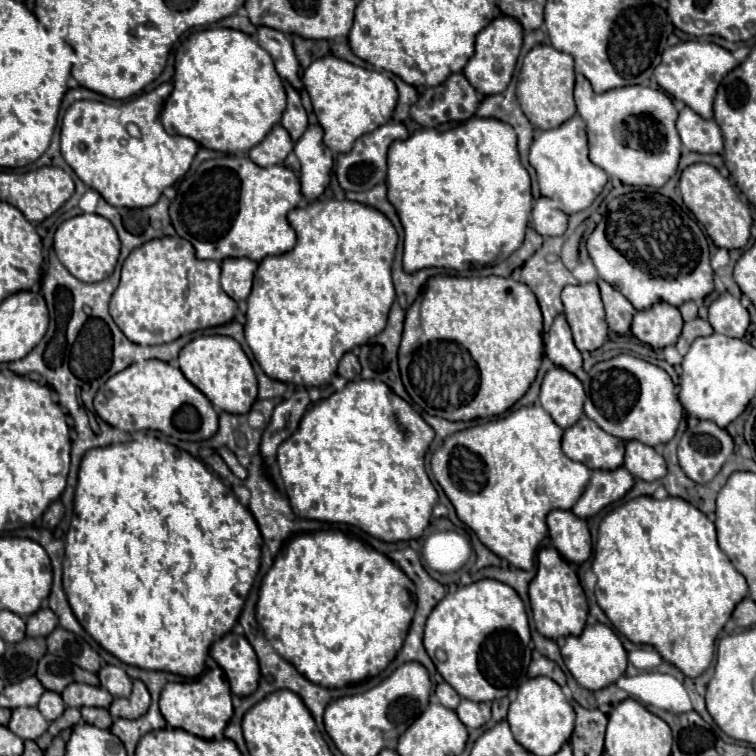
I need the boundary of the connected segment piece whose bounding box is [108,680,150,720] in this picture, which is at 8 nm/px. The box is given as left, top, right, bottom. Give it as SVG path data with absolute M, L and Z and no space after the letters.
M134 680L132 694L126 696L126 698L114 698L114 702L112 702L112 706L108 710L110 710L110 714L114 718L134 720L134 718L144 716L144 712L148 712L148 706L150 706L148 688L140 680Z

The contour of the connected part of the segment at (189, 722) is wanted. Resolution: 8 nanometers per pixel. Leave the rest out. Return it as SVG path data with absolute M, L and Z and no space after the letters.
M212 668L190 682L168 682L160 696L160 712L174 728L182 728L204 740L222 738L222 732L232 718L232 692L224 680L224 672Z

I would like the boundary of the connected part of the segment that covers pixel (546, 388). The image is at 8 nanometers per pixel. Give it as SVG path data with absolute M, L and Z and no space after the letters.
M554 366L546 372L540 390L544 410L560 428L570 428L584 416L584 388L582 382L568 370Z

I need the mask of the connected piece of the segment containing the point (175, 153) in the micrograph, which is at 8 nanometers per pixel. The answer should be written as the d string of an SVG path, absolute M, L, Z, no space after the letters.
M162 84L126 104L78 100L66 110L60 136L62 156L76 176L100 192L108 204L148 208L158 202L164 188L188 172L198 144L186 136L170 136L160 124L160 112L170 92L172 84Z

